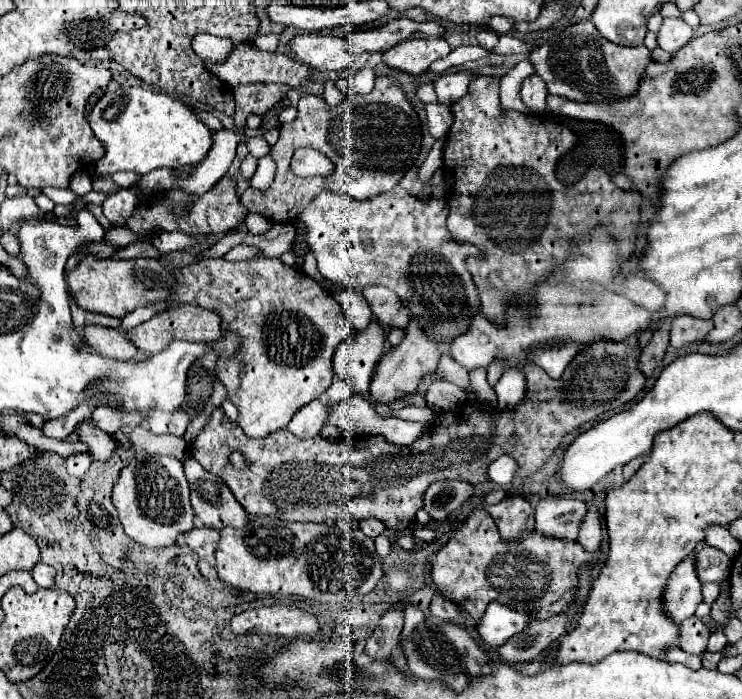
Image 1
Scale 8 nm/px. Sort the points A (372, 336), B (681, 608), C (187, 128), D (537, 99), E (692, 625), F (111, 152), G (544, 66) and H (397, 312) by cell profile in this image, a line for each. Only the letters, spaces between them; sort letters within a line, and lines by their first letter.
A
B
C F
D
E
G
H

